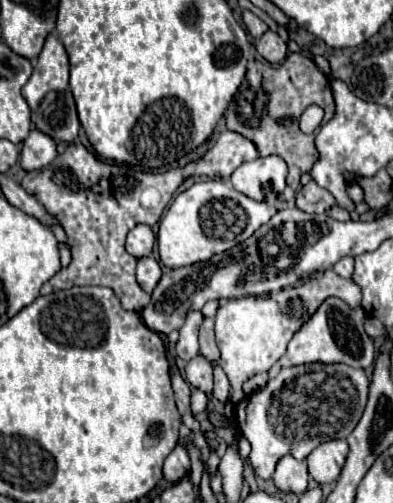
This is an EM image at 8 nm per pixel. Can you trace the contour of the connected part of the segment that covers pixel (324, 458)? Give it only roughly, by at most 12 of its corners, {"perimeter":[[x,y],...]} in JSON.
{"perimeter":[[329,440],[309,456],[319,484],[335,482],[349,454],[347,440]]}

